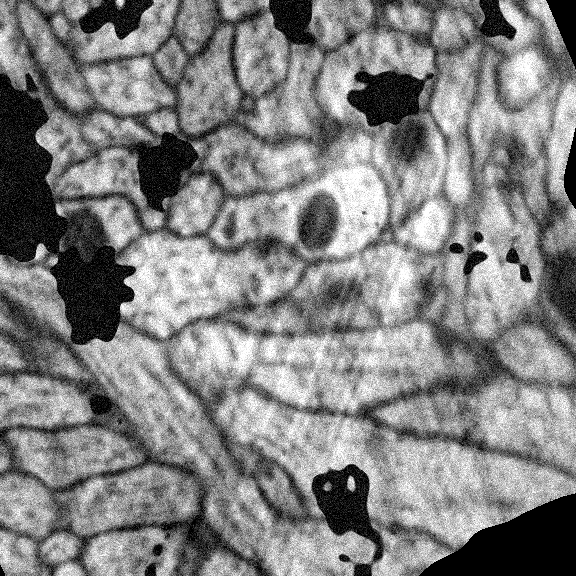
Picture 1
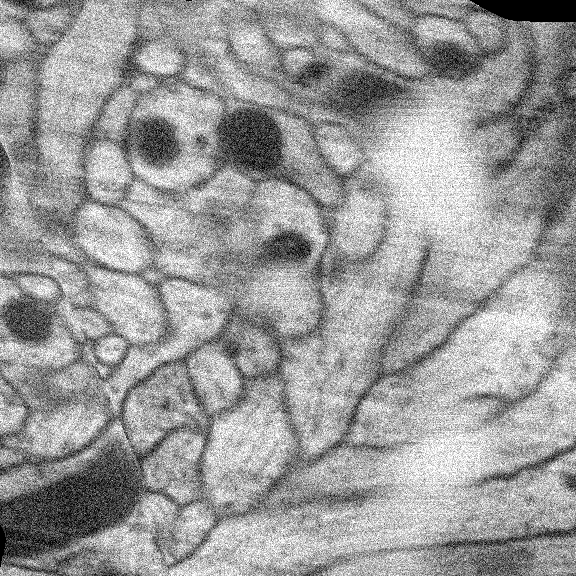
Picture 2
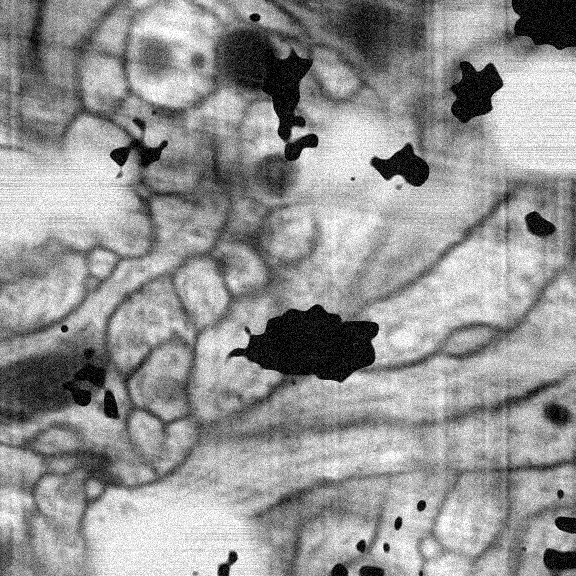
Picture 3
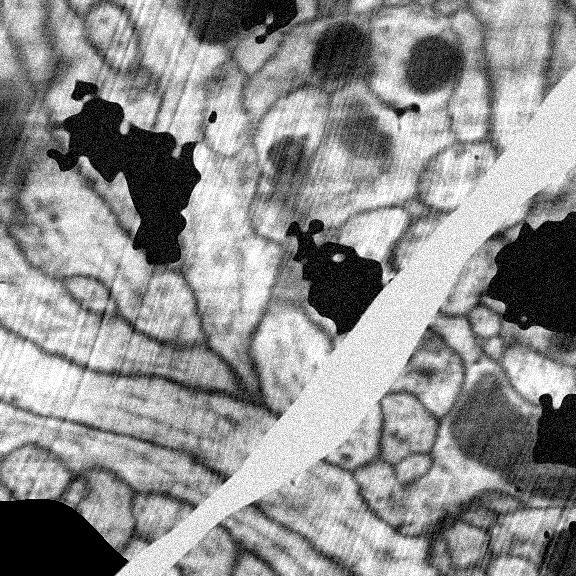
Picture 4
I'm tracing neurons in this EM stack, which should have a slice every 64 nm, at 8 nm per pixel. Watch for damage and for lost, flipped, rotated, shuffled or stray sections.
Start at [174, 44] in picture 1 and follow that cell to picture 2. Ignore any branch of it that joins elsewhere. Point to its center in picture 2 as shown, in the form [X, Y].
[93, 323]

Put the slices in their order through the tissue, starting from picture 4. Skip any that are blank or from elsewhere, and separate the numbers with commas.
4, 2, 3, 1

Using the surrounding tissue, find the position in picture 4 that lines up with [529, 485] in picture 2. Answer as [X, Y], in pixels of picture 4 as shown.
[23, 358]

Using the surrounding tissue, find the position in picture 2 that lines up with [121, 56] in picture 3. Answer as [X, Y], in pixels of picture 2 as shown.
[123, 142]

